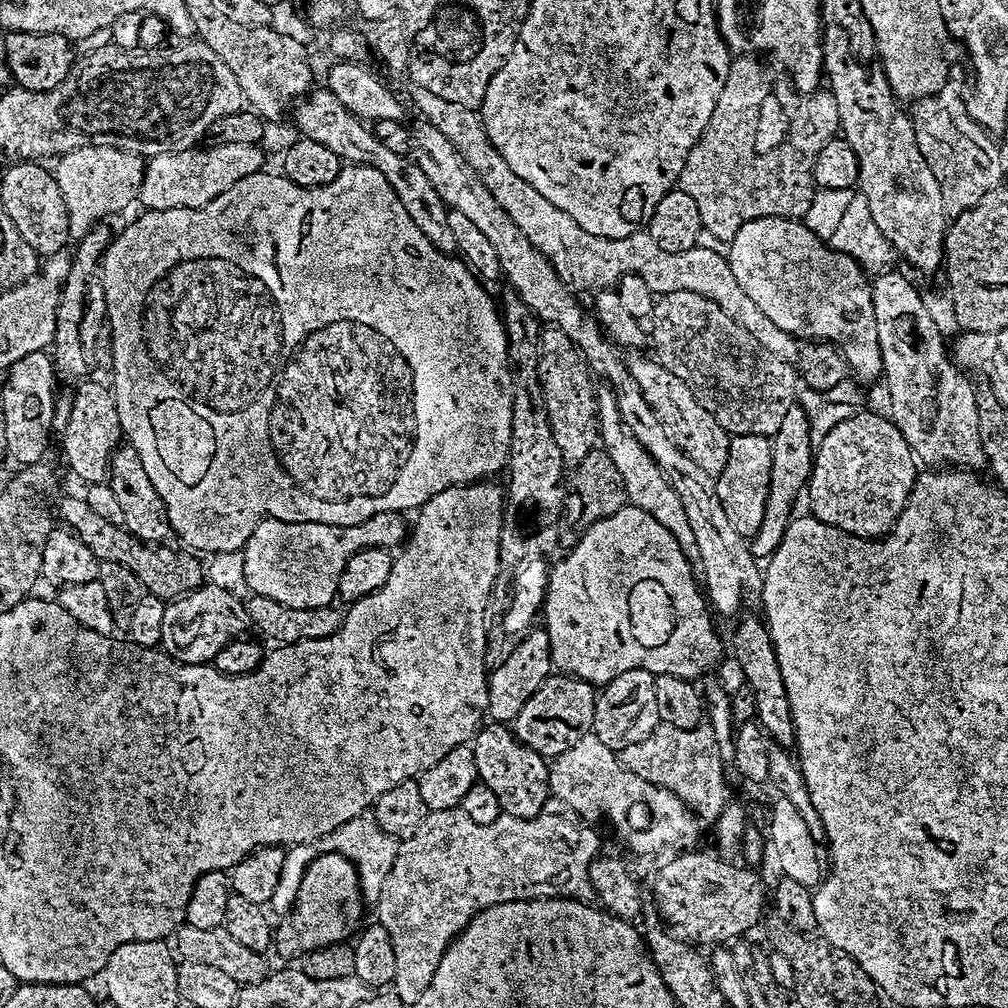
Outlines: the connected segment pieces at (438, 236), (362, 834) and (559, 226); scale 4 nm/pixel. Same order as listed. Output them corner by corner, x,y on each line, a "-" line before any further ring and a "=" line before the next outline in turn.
327,87
318,88
303,97
293,109
292,119
294,118
299,130
297,133
305,140
320,142
322,146
329,147
345,163
354,166
366,164
378,170
390,183
391,189
398,194
398,200
405,207
406,214
410,215
414,224
430,239
431,244
443,254
453,255
457,251
457,242
450,227
450,210
442,202
438,190
431,185
430,178
426,177
415,159
387,149
382,142
378,141
375,133
356,115
352,115
=
371,811
358,814
358,818
350,818
338,830
326,834
309,844
293,844
285,851
282,862
282,874
278,878
278,887
274,889
274,894
270,901
270,908
273,913
287,914
291,912
294,902
298,898
298,886
302,882
302,874
306,874
306,866
316,856
323,855
324,852
337,852
344,856
356,868
356,873
360,879
360,893
365,901
374,902
378,894
382,894
382,886
386,883
386,874
390,874
390,866
394,866
394,858
398,858
400,841
395,840
382,826
378,826
375,815
=
412,84
412,100
421,113
423,119
429,120
454,146
458,146
458,154
474,166
478,178
486,182
486,190
498,198
498,206
514,218
514,226
534,242
534,246
554,266
554,270
560,275
560,279
573,289
592,288
591,290
611,289
616,286
624,275
638,275
646,280
650,290
655,294
677,292
686,290
690,294
702,294
702,298
710,298
738,326
750,330
751,336
758,338
770,354
778,354
778,358
796,362
799,358
801,345
797,337
790,335
782,326
776,325
755,302
750,299
750,294
742,290
738,278
734,278
734,270
730,270
730,262
727,256
714,254
714,250
706,250
702,247
694,247
690,250
675,252
674,250
662,250
654,238
650,238
647,230
641,230
630,234
626,238
606,238
598,234
590,234
590,230
582,230
566,210
558,210
550,198
542,198
526,178
518,178
514,170
510,170
506,158
498,152
494,142
490,140
490,134
486,134
484,120
479,111
470,106
461,106
459,102
450,102
447,98
438,98
431,90

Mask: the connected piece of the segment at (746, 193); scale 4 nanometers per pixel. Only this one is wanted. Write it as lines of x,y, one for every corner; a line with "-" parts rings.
756,54
732,56
730,70
726,74
726,86
722,86
722,94
718,94
718,103
714,105
714,114
710,114
710,122
706,122
706,130
698,138
698,142
690,150
686,162
682,166
682,174
678,181
678,187
698,205
698,218
702,218
702,228
710,230
710,234
729,242
738,234
738,230
746,222
754,218
766,218
767,216
787,216
789,218
803,218
810,210
811,202
817,195
816,179
812,176
814,162
818,158
818,150
826,146
841,131
840,119
838,118
838,102
834,102
831,91
820,90
815,94
811,92
798,92
791,82
780,84
780,76
771,63
763,64
761,57

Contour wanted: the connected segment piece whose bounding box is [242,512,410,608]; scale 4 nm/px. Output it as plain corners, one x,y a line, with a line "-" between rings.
383,512
374,514
366,518
366,522
355,524
354,526
334,526
333,524
307,524
306,522
286,522
285,520
264,519
263,522
250,534
250,538
244,543
242,549
244,554
244,565
246,566
246,582
248,591
251,595
261,596
262,598
274,598
274,602
282,602
282,606
298,606
299,608
326,608
337,599
338,578
342,578
342,570
346,570
346,562
350,562
352,555
363,548
387,548
396,550
405,543
406,537
410,532
409,521
404,521
405,517
398,512

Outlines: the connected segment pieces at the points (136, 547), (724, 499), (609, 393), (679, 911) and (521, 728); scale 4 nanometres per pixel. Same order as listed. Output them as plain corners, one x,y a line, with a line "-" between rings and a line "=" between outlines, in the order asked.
83,495
62,496
55,501
57,502
56,508
54,504
54,512
59,523
78,538
82,538
82,542
90,546
94,558
100,561
118,562
118,566
126,566
126,570
132,571
138,578
138,582
142,582
147,595
157,596
159,600
171,602
186,595
187,592
193,592
195,588
205,583
205,565
199,564
195,560
197,557
191,551
179,552
176,548
168,548
167,543
142,541
128,532
125,527
114,522
106,522
106,518
94,514
94,510
90,510
90,506
84,501
=
732,436
726,467
716,479
719,501
730,518
730,524
740,535
755,538
760,532
762,518
766,518
766,498
770,494
770,462
772,442
766,436
=
607,386
601,387
596,393
596,401
598,402
598,422
600,423
599,443
604,452
610,454
614,466
618,466
618,474
622,474
622,483
626,485
628,504
640,512
650,514
650,518
654,518
654,522
666,526
666,530
670,530
670,534
674,534
678,546
682,546
682,554
686,554
686,558
694,566
699,565
698,545
694,542
693,531
690,530
689,519
686,518
685,507
682,506
682,498
678,496
674,486
670,486
670,482
664,471
658,466
658,462
654,462
654,458
650,458
646,446
642,446
642,442
638,442
638,438
634,438
634,434
622,422
622,414
618,414
615,392
=
684,850
673,860
668,860
660,868
660,873
652,880
652,896
656,899
654,905
661,921
669,929
675,931
682,940
687,940
693,946
714,944
724,946
727,940
736,940
743,932
748,932
760,920
764,912
764,884
760,881
758,871
743,863
731,864
731,859
714,856
710,852
692,852
=
548,676
546,682
542,682
542,686
534,690
534,694
530,694
526,706
522,706
522,710
518,710
518,714
511,720
512,733
516,735
518,742
522,742
538,755
555,758
570,750
570,746
574,746
578,738
591,733
597,695
597,689
593,685
576,676

